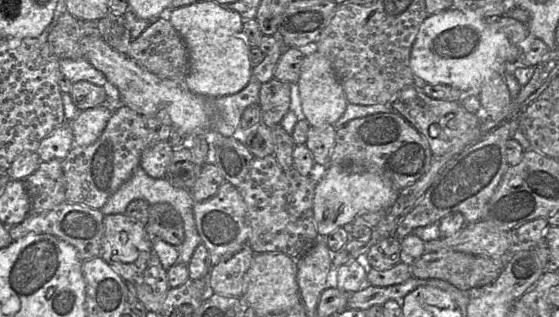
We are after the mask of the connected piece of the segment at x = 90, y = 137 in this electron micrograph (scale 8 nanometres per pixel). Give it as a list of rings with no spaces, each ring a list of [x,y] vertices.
[[[107,103],[82,110],[77,117],[68,121],[73,132],[73,147],[85,147],[93,144],[104,131],[112,113]]]

